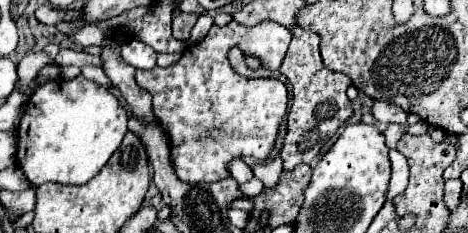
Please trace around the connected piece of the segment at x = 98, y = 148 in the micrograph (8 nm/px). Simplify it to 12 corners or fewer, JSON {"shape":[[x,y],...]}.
{"shape":[[52,79],[26,101],[32,185],[90,181],[128,113],[106,87]]}

